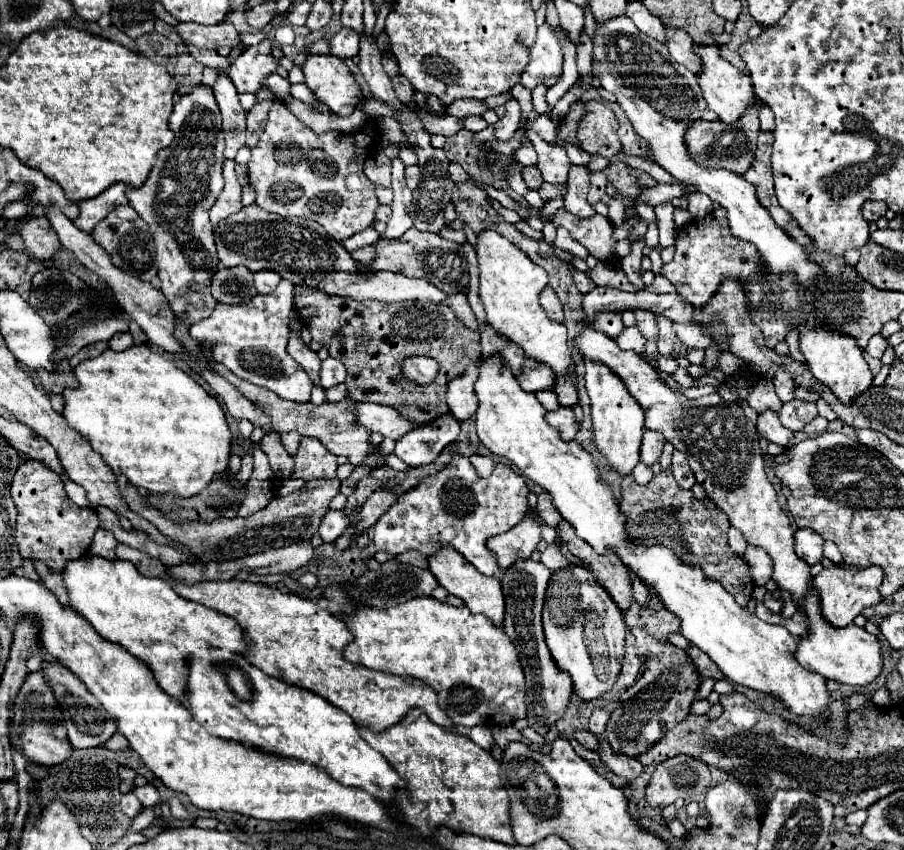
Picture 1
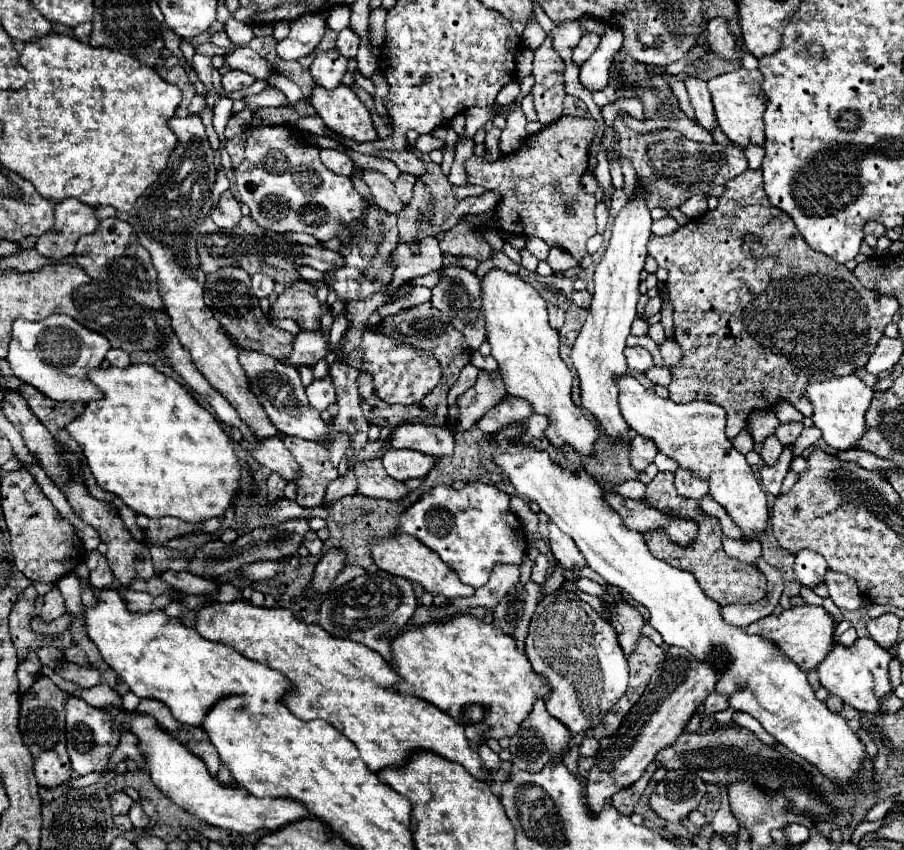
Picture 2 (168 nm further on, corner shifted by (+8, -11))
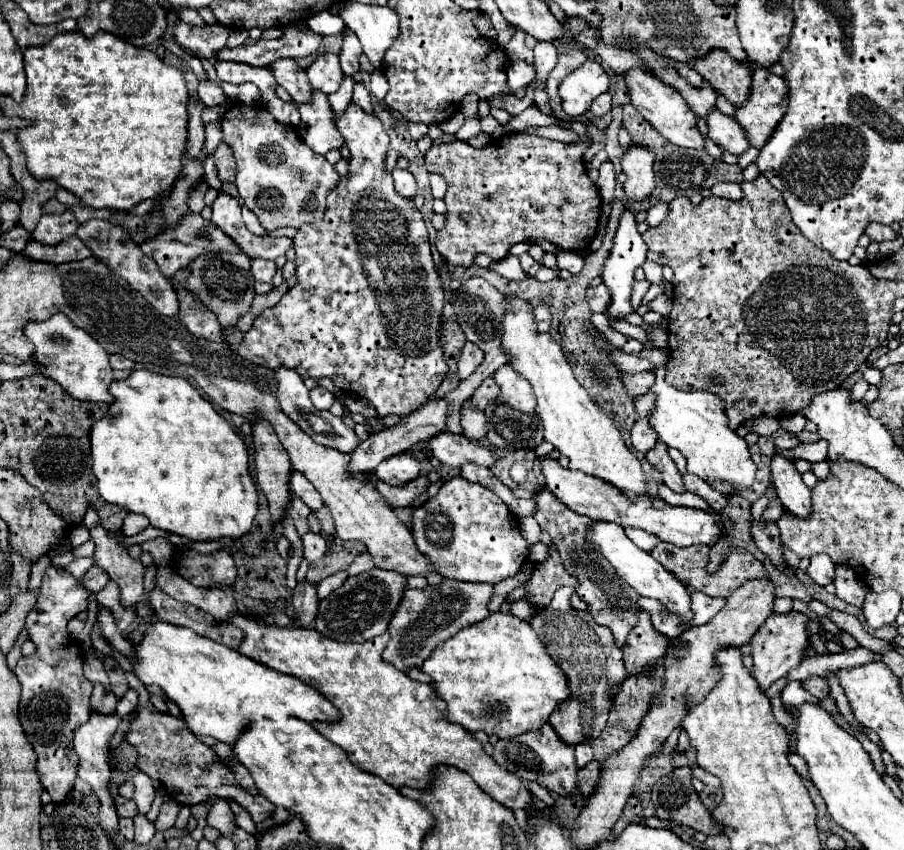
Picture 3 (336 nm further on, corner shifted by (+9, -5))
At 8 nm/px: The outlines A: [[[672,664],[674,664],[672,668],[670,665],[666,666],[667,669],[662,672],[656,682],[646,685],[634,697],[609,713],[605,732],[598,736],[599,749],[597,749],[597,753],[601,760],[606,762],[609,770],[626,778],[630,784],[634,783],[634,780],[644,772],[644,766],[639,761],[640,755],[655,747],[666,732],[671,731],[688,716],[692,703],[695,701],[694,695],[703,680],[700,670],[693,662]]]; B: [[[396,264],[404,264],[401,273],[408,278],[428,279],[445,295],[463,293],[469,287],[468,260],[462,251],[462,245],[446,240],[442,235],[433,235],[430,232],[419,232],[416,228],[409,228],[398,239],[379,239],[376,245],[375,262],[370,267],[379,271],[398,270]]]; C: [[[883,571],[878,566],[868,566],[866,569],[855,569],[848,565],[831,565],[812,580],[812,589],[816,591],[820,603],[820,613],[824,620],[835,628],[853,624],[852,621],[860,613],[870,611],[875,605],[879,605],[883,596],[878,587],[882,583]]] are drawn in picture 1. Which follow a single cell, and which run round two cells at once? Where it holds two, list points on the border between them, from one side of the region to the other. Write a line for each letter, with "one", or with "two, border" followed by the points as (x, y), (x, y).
A: two, border (603, 735), (611, 750), (627, 755), (630, 758), (638, 759)
B: one
C: one

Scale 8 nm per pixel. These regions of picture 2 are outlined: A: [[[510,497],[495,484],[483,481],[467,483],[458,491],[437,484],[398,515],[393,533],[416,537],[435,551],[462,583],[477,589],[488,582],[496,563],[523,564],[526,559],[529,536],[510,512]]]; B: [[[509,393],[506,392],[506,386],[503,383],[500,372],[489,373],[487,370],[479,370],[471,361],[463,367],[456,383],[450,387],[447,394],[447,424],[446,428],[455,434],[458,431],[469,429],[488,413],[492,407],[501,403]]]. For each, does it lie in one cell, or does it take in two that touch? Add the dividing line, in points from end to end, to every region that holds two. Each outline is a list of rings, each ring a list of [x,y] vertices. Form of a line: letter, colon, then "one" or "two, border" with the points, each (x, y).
A: one
B: two, border (479, 370), (473, 384), (456, 400), (458, 430)

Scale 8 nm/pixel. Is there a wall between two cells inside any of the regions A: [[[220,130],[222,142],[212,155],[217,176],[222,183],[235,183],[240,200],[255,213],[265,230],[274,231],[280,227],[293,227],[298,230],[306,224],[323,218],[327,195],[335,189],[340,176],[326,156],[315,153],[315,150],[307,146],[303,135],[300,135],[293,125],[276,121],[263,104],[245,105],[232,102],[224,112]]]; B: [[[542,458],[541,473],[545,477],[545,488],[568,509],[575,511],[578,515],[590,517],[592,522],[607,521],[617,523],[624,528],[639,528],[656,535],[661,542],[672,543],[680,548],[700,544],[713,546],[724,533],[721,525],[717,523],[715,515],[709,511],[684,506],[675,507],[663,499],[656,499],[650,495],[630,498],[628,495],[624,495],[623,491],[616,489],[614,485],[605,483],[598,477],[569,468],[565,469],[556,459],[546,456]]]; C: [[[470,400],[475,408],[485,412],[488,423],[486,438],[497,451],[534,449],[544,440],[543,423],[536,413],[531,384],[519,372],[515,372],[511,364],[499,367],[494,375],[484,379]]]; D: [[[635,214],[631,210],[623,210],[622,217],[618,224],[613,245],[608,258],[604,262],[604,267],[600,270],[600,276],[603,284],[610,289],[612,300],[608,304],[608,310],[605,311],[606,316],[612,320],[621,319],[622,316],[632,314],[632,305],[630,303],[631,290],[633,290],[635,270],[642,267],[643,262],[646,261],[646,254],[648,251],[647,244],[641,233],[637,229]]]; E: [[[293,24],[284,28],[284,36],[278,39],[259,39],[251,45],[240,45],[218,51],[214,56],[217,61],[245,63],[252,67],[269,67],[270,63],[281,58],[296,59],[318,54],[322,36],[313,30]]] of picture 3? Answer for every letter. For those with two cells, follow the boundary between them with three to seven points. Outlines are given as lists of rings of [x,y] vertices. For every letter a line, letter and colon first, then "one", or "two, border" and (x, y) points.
A: two, border (222, 142), (228, 146), (234, 159), (234, 182)
B: one
C: two, border (494, 375), (493, 378), (499, 388), (498, 396), (484, 410)
D: one
E: one

